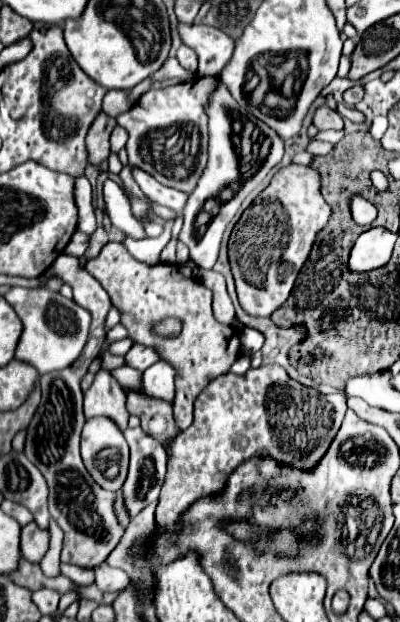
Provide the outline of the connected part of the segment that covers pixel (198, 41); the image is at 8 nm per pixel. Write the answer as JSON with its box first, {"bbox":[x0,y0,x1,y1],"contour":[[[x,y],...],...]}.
{"bbox":[179,23,235,75],"contour":[[[179,23],[179,35],[185,45],[189,45],[199,57],[197,75],[217,75],[221,73],[233,57],[235,39],[225,35],[221,29],[209,25],[183,25]]]}

